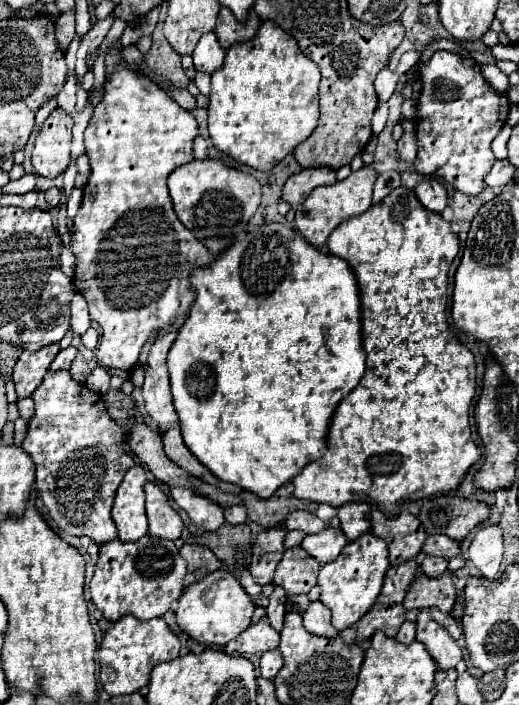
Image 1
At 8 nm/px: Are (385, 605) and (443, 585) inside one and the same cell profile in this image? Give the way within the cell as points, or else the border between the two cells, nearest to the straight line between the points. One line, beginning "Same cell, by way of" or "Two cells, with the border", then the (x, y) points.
Two cells, with the border (407, 611), (403, 605), (404, 598), (406, 597), (406, 592), (408, 592), (408, 590), (411, 588), (414, 578), (416, 578), (416, 576), (420, 572)

